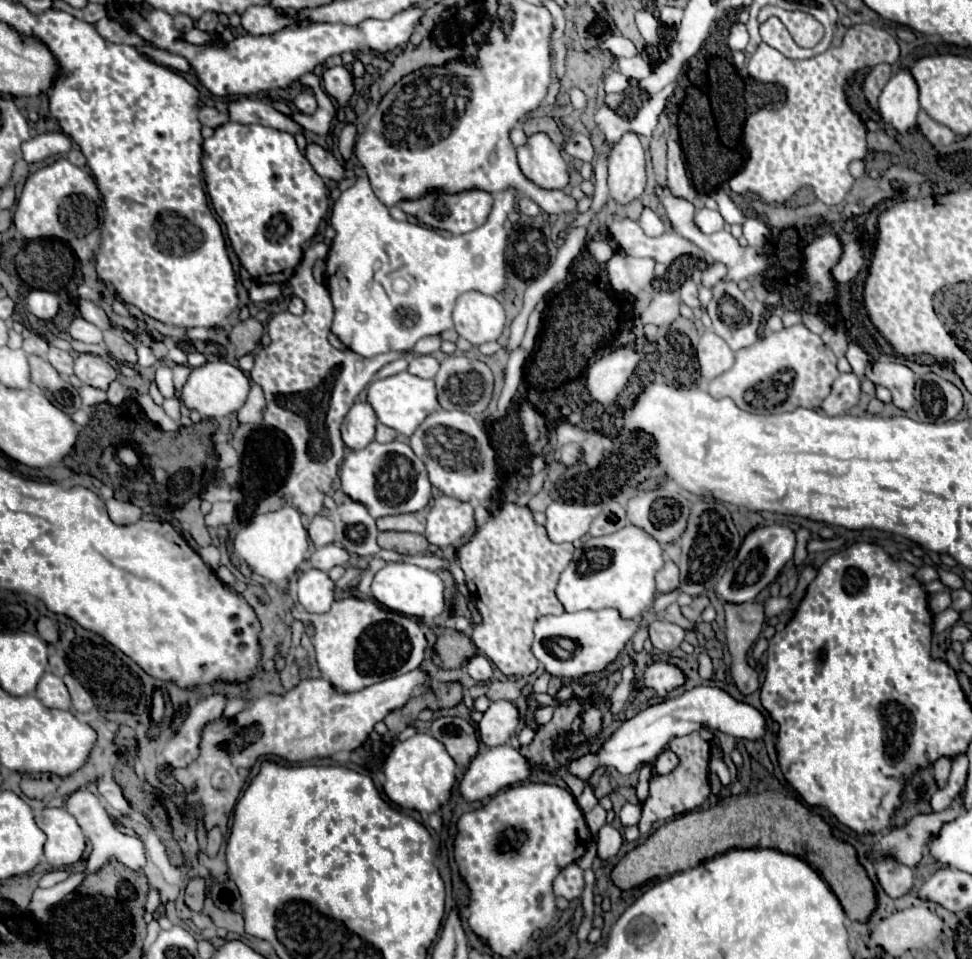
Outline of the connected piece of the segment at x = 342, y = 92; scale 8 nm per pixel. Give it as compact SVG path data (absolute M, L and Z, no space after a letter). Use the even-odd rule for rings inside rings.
M333 66L323 74L323 86L329 96L333 96L341 106L353 94L353 78L345 66Z

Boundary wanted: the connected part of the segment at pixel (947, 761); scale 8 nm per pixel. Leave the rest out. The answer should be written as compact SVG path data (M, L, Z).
M941 756L941 758L937 758L935 760L935 764L933 764L933 770L935 770L935 780L937 780L937 784L943 788L945 784L947 784L947 778L949 778L949 774L951 774L951 758L947 758L947 756Z

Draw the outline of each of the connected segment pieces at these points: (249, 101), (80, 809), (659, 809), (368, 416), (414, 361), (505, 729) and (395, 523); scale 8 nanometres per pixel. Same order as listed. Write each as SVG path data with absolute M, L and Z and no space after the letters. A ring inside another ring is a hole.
M253 96L231 100L227 106L227 114L231 122L239 122L239 124L263 124L291 134L299 130L299 124L295 124L289 116L277 112L265 100L259 100Z
M77 790L77 792L73 792L73 794L67 798L65 808L67 808L67 812L69 812L71 816L75 816L77 824L79 824L81 830L83 830L83 834L85 834L85 836L91 840L91 844L93 844L93 850L91 850L91 854L89 854L89 858L87 858L87 868L89 868L91 872L95 872L95 870L99 870L101 866L105 866L111 858L117 858L119 862L123 862L123 864L129 866L131 870L137 870L137 868L143 868L143 866L145 866L147 858L145 858L145 848L143 848L141 840L135 838L135 836L127 836L127 834L123 834L121 830L117 830L115 824L109 820L109 814L107 814L105 808L101 806L99 798L97 798L93 792L89 792L89 790Z
M691 732L687 736L681 736L681 738L673 738L671 740L671 750L681 758L681 764L665 774L665 776L659 776L655 772L655 766L653 766L653 772L651 772L651 778L649 778L649 798L645 800L645 808L643 808L643 816L639 820L639 834L649 834L651 826L655 824L657 818L673 818L677 814L683 814L683 812L689 812L689 810L695 810L697 808L697 794L689 794L689 792L699 792L699 794L709 794L709 780L707 780L707 766L709 766L709 742L705 742L699 732Z
M355 402L341 426L341 436L345 446L353 450L365 448L375 436L375 424L377 424L377 416L371 404Z
M415 356L409 362L409 372L419 378L435 378L439 370L439 362L433 356Z
M497 700L489 706L479 722L479 734L483 744L501 746L515 734L519 724L519 708L513 702Z
M421 512L383 516L383 518L377 518L377 528L379 530L397 530L397 532L423 534L425 532L425 516Z

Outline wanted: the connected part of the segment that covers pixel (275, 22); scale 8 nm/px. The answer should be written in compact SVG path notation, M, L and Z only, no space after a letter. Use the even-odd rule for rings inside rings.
M251 6L245 10L241 16L241 26L245 28L247 34L251 36L263 36L263 34L273 34L285 26L293 24L289 16L279 16L273 8L269 6Z

